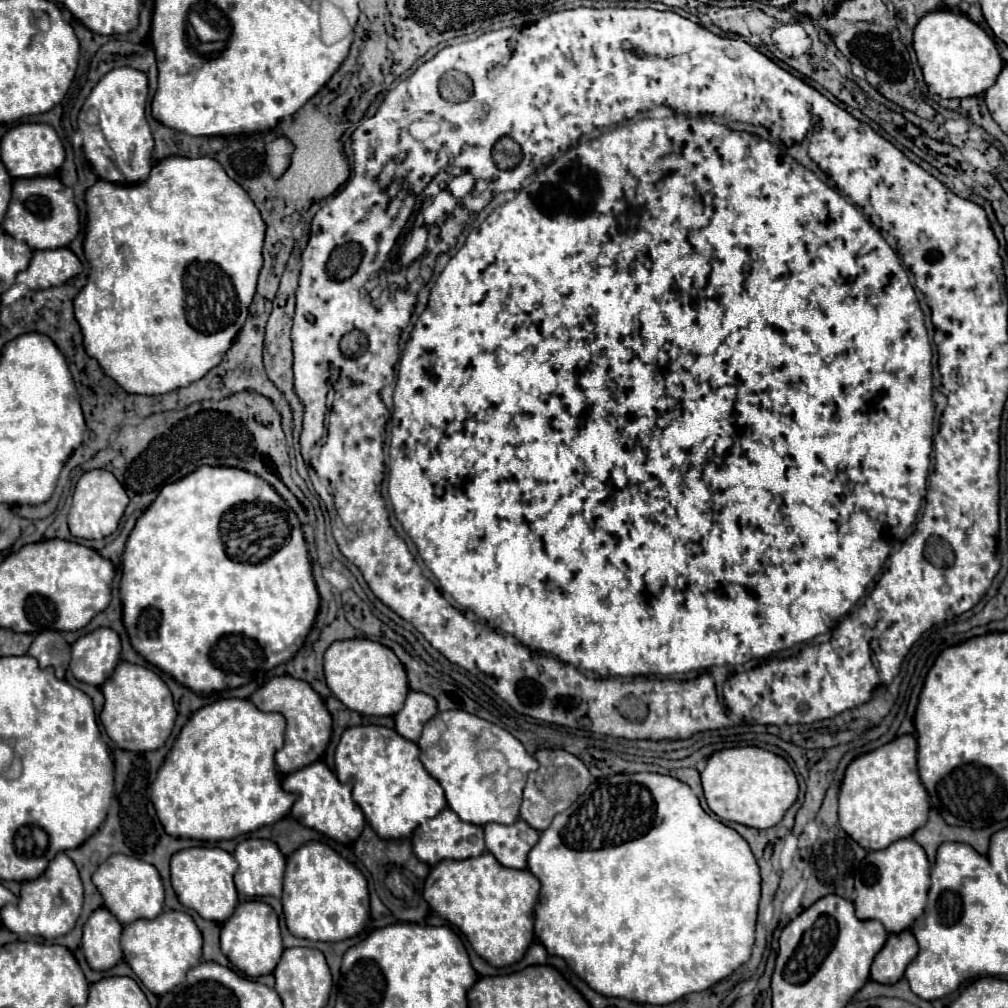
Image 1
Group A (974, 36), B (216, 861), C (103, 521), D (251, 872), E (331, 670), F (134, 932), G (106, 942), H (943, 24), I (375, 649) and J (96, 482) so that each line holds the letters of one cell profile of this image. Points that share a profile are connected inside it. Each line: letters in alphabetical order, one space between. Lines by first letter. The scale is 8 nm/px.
A H
B
C J
D
E I
F
G

